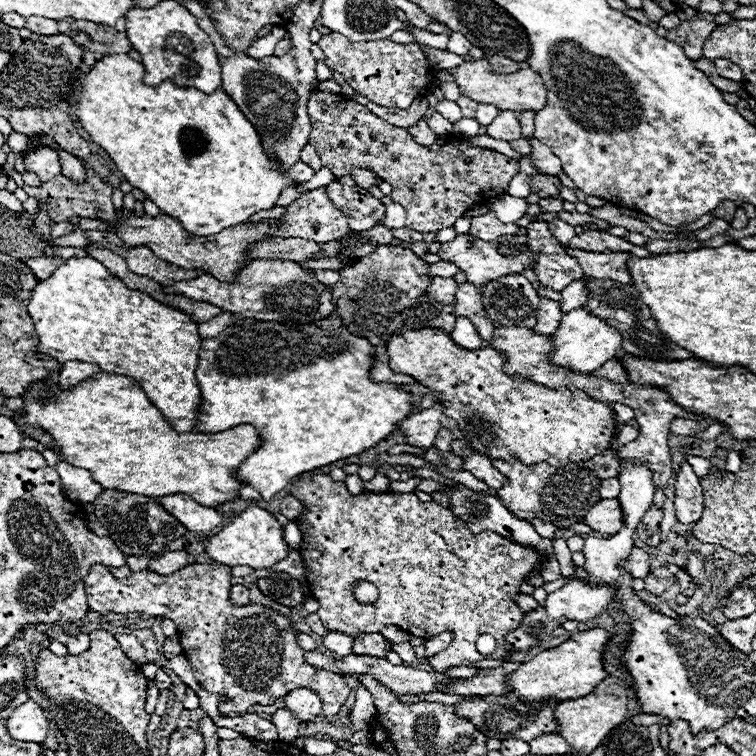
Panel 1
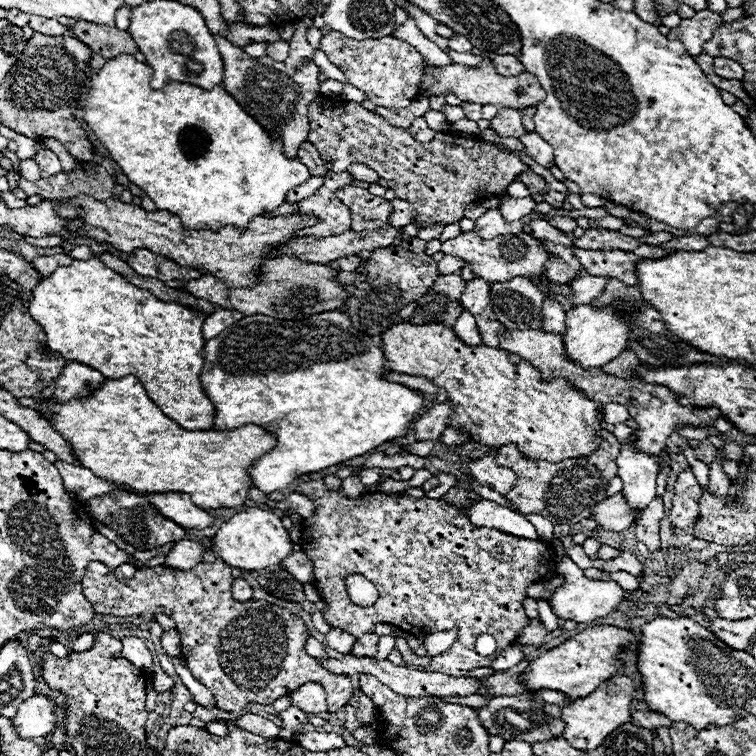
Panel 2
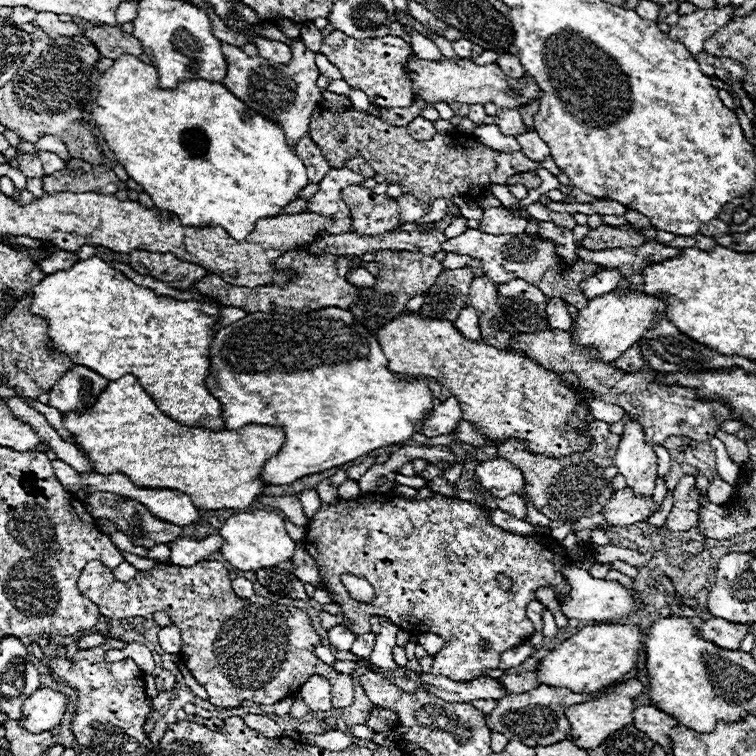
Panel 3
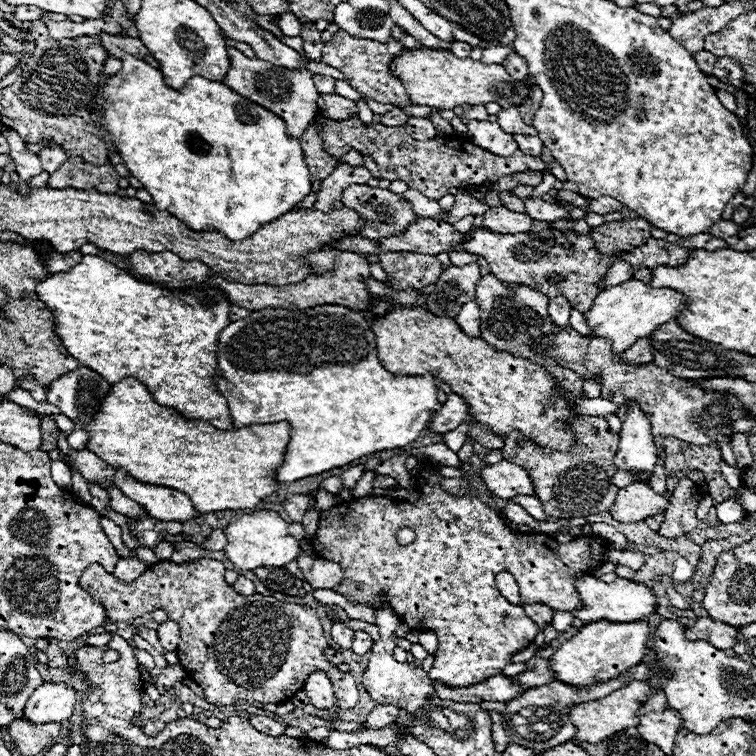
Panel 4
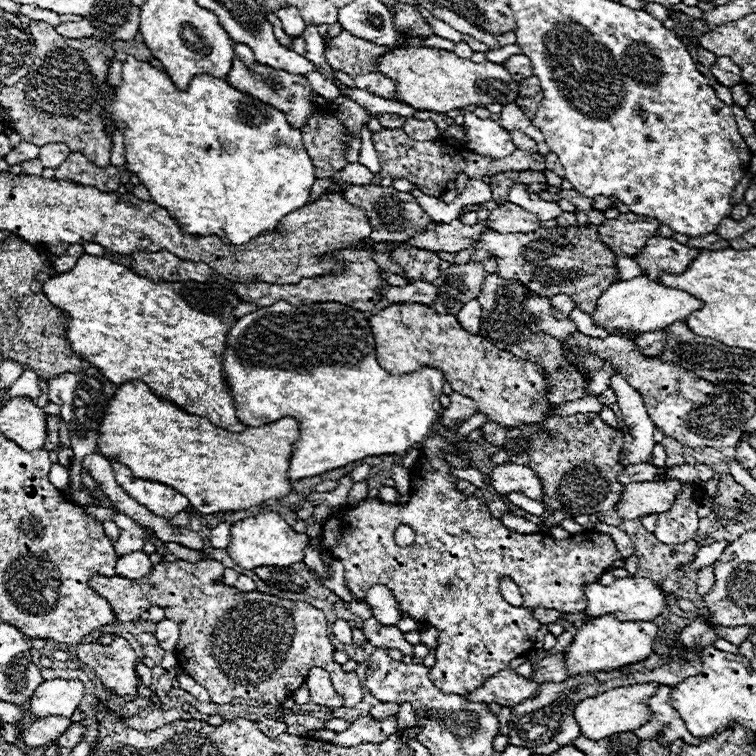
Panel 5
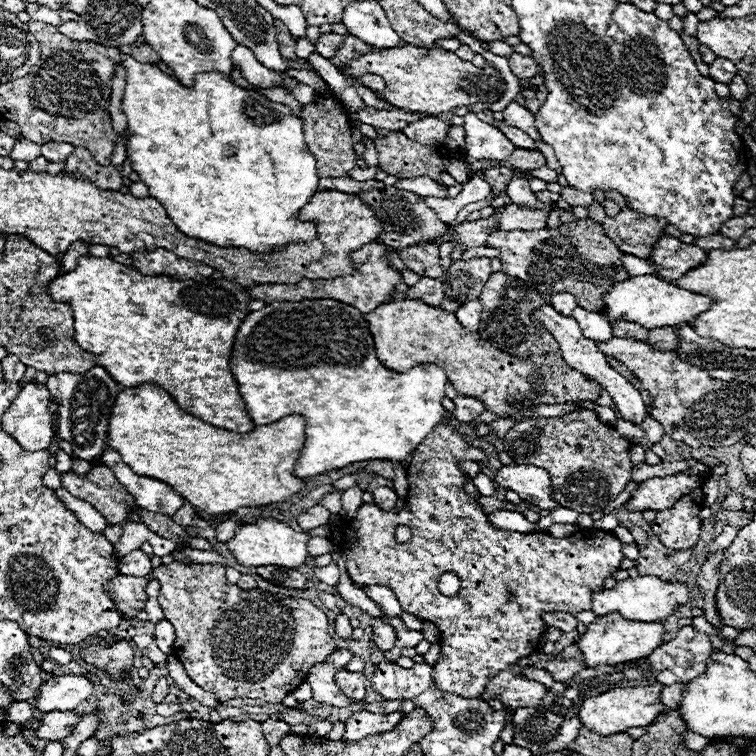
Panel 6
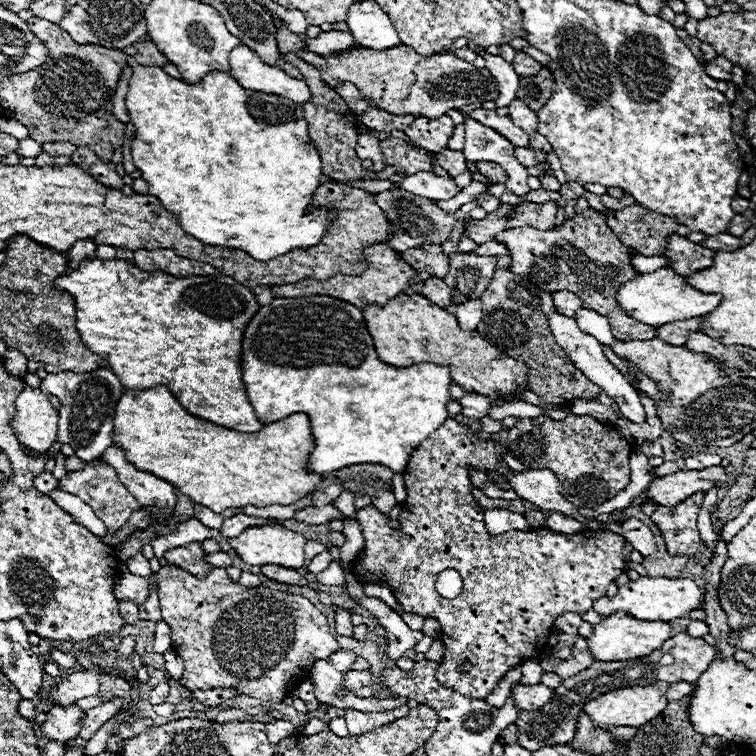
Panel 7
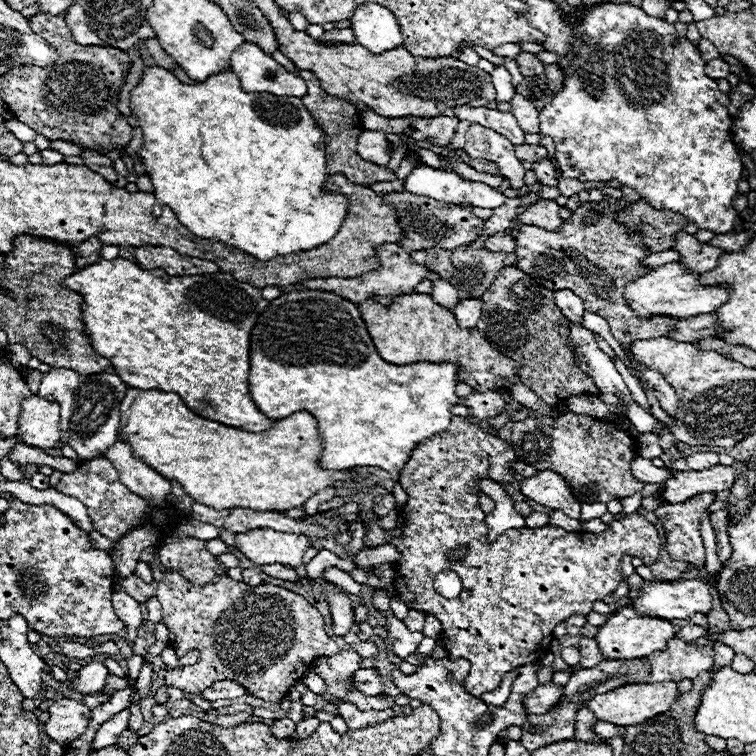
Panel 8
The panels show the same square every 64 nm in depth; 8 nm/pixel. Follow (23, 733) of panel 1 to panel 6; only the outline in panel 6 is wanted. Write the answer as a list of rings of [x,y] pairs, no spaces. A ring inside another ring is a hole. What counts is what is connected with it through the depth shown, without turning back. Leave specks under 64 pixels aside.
[[[64,674],[52,676],[46,684],[40,686],[36,694],[36,710],[40,712],[70,712],[82,700],[92,694],[92,682],[84,676]]]

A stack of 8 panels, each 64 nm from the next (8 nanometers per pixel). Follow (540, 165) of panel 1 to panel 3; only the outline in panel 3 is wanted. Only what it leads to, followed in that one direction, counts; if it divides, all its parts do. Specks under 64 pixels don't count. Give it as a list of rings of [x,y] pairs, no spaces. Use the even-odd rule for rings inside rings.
[[[534,130],[524,132],[522,136],[516,136],[516,140],[520,142],[522,152],[524,152],[528,158],[532,158],[534,162],[542,162],[544,158],[550,156],[550,148],[548,148],[548,144],[546,144]]]

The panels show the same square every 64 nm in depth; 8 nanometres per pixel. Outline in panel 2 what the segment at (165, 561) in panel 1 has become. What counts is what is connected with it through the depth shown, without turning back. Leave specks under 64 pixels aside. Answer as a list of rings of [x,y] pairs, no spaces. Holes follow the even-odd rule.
[[[180,540],[176,542],[176,546],[168,552],[166,556],[166,562],[164,562],[164,568],[192,568],[200,562],[200,556],[204,552],[210,550],[210,544],[198,544],[198,542],[192,542],[192,540]]]

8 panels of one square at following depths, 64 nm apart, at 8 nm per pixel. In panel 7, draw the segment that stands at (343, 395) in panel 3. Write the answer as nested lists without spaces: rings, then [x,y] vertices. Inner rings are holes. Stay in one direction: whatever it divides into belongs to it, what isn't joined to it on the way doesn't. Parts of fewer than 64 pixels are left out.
[[[308,296],[296,300],[274,298],[248,322],[242,336],[240,358],[244,390],[262,424],[282,420],[296,412],[308,414],[314,436],[308,470],[316,474],[334,472],[352,464],[384,464],[394,472],[402,472],[412,450],[448,418],[446,404],[450,400],[448,386],[452,384],[450,370],[426,362],[410,368],[392,368],[384,364],[376,356],[362,312],[332,296]]]

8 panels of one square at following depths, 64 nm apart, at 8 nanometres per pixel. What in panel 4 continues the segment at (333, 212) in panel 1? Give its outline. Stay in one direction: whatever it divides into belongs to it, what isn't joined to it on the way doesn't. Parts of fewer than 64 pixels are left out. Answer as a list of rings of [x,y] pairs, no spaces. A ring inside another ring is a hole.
[[[340,164],[327,178],[321,182],[321,189],[316,196],[314,208],[322,212],[330,212],[342,206],[342,190],[350,184],[366,184],[372,174],[366,168],[352,168],[348,164]]]

